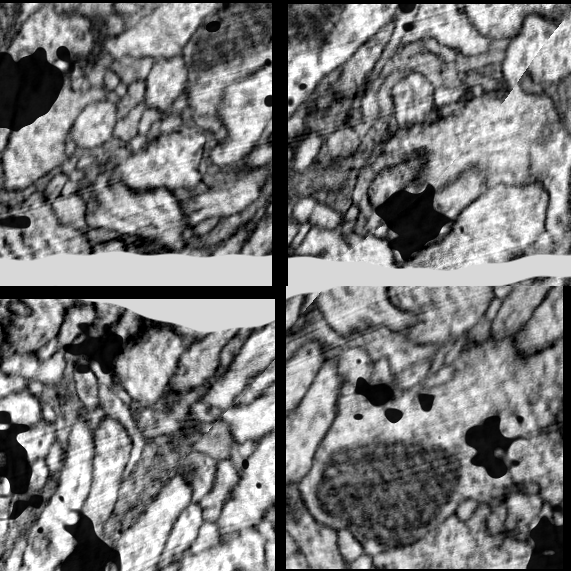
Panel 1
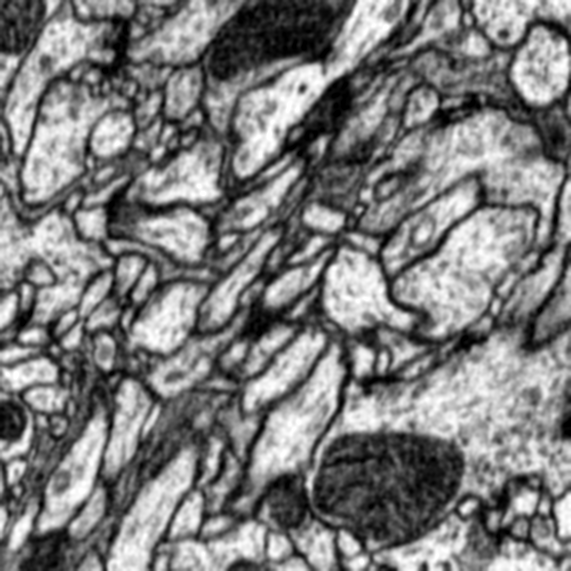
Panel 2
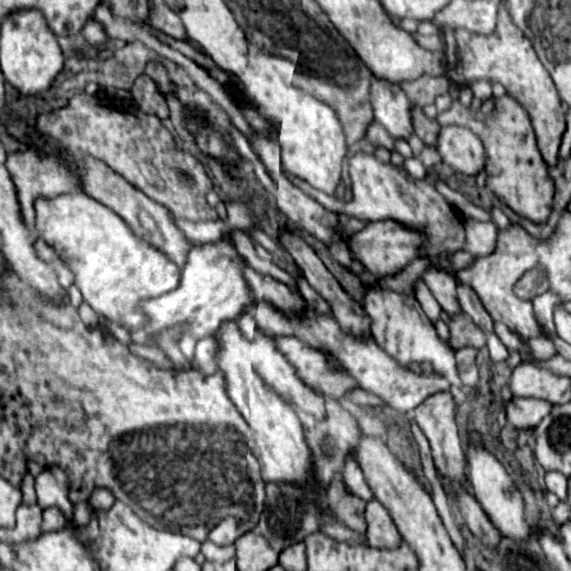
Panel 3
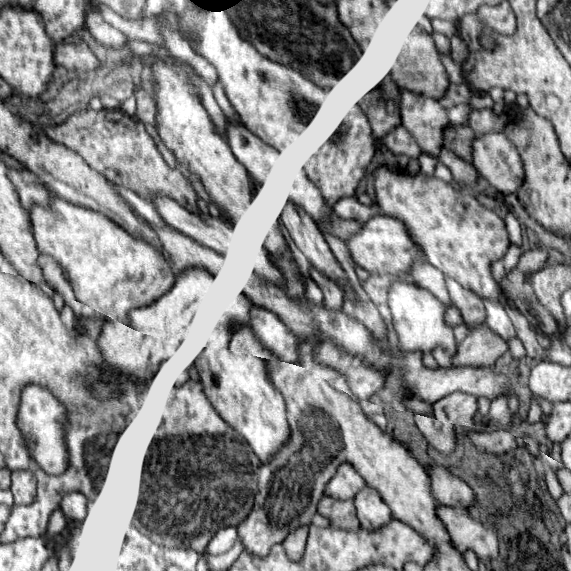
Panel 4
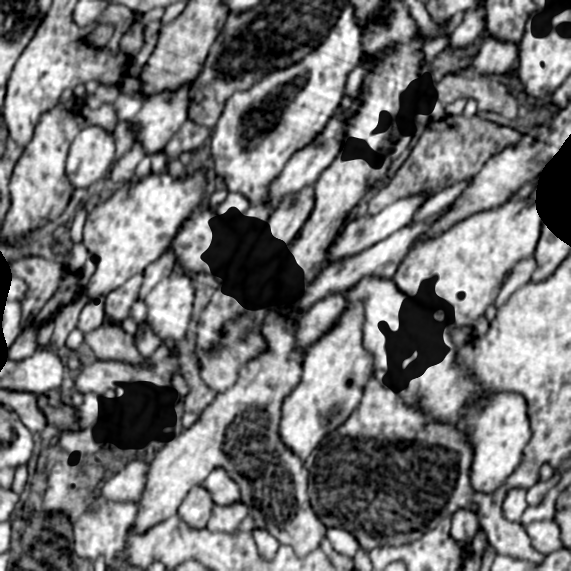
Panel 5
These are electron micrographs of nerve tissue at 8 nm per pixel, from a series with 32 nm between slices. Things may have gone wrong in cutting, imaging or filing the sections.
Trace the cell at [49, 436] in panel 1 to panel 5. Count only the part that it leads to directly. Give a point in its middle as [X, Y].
[25, 405]

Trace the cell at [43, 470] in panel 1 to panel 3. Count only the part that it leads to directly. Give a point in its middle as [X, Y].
[508, 435]

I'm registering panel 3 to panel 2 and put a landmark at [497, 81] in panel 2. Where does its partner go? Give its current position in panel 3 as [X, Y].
[74, 70]

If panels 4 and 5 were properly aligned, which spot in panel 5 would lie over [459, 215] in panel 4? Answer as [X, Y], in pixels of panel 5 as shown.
[129, 207]

